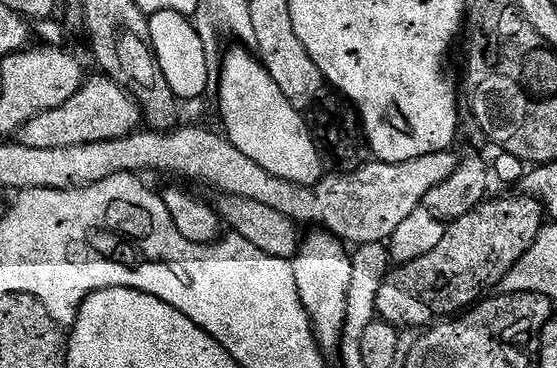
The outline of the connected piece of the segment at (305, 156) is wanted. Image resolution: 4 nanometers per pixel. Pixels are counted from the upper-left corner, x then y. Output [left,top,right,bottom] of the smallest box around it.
[219,48,323,184]

